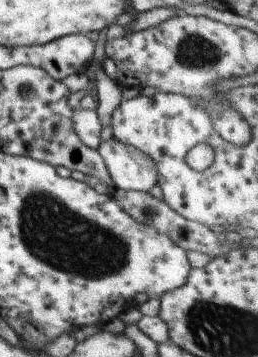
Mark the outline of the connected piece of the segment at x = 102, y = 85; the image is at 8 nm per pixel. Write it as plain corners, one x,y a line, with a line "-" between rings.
101,68
94,71
95,85
97,88
98,107
95,111
96,115
104,128
110,124
112,113
120,106
123,100
121,96
122,86
114,83

